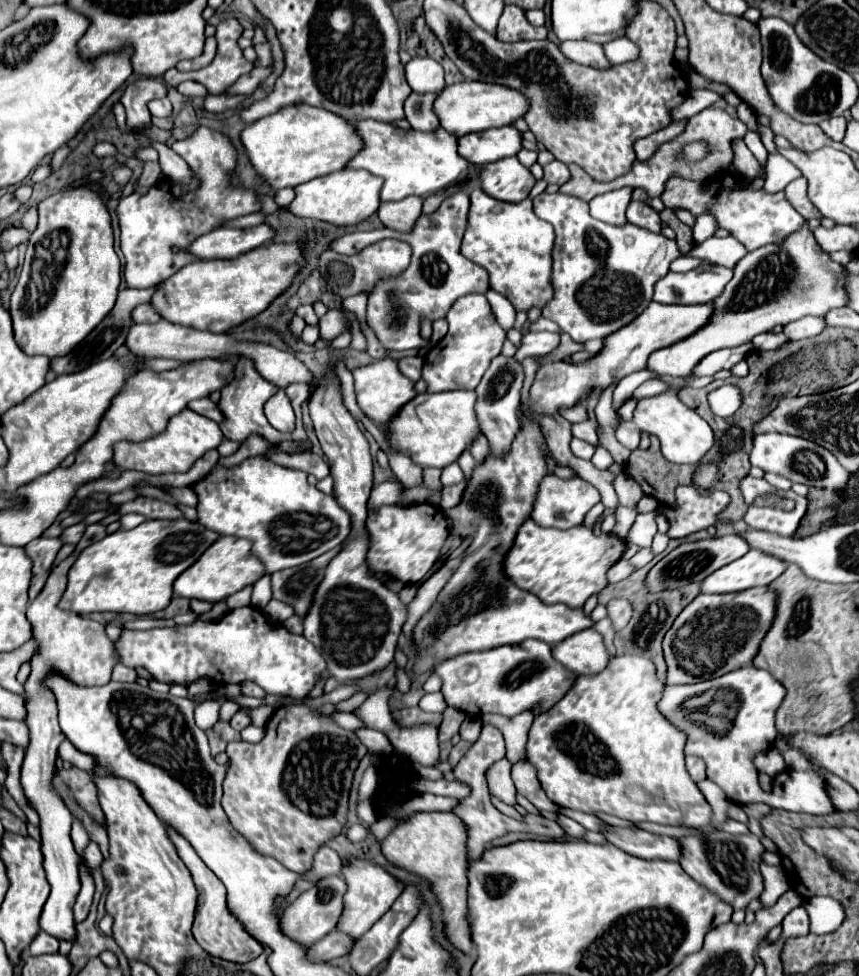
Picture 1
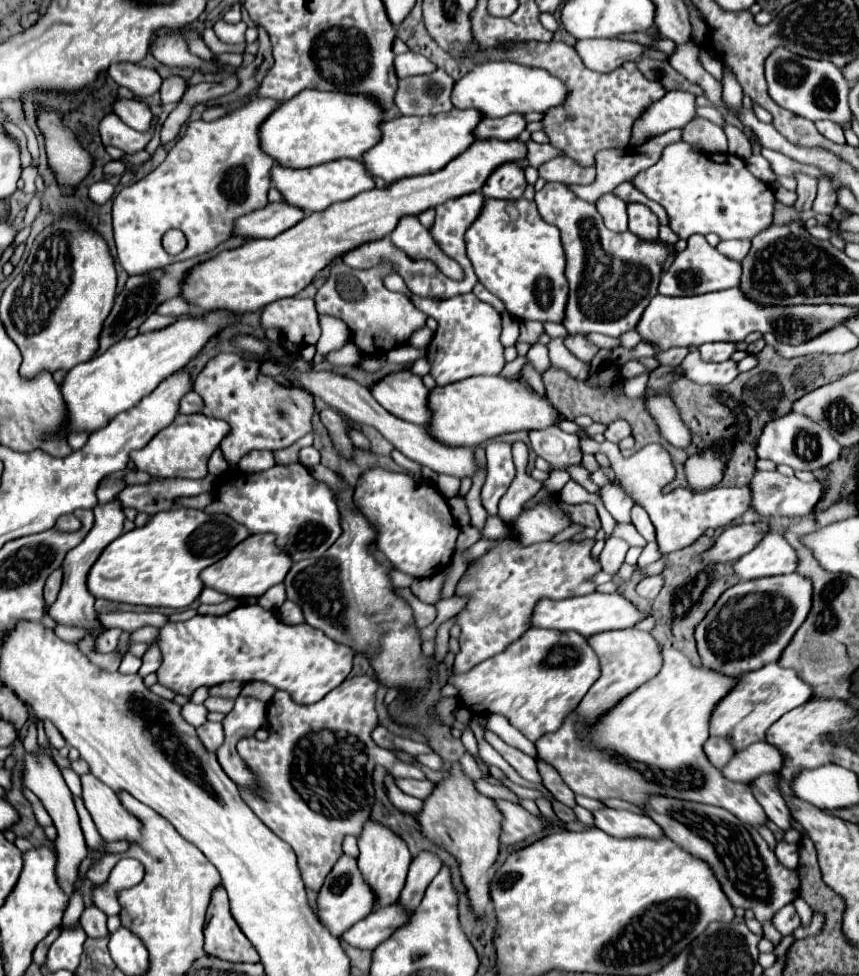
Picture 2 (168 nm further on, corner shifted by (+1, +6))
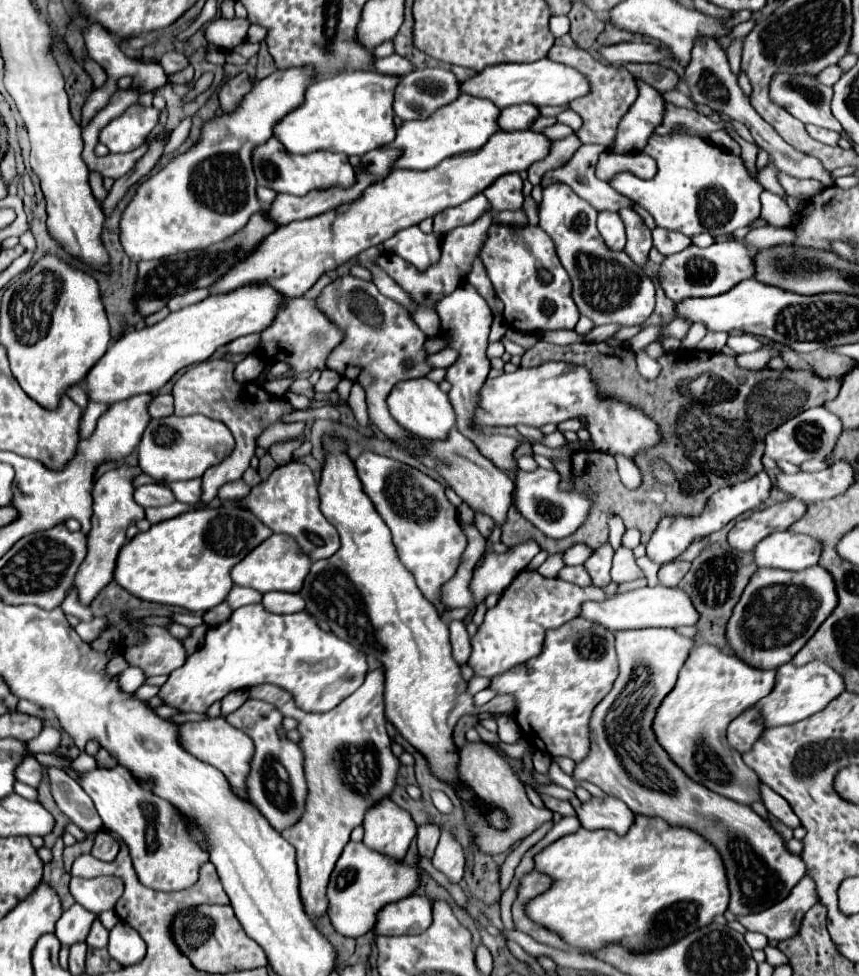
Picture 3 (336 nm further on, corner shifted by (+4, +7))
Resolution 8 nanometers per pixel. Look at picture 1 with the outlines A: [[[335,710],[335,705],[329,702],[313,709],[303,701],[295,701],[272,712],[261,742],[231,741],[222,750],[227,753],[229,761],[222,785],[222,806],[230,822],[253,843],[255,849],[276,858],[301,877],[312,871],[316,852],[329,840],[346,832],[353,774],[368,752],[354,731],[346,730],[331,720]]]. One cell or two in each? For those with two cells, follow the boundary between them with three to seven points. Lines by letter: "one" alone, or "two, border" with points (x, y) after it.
A: one

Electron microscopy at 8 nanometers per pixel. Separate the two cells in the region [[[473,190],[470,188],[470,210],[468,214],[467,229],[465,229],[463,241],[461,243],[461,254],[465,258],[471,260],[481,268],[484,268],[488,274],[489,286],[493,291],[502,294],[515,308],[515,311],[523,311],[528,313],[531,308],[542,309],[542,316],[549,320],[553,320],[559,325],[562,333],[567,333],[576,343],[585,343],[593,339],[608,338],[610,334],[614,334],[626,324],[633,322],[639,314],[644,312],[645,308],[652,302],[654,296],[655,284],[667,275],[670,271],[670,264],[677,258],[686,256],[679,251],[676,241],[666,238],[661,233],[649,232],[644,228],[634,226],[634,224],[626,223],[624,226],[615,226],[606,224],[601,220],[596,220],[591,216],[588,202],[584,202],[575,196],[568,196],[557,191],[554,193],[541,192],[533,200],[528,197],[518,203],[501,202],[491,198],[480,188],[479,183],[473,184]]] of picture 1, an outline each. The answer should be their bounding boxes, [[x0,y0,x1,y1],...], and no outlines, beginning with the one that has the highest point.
[[461,183,554,313],[532,191,686,343]]

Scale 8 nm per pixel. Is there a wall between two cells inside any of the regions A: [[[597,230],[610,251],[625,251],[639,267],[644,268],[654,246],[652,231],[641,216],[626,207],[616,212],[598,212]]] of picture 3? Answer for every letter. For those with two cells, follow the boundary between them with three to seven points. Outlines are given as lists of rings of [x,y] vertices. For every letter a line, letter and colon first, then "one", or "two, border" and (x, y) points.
A: two, border (616, 211), (625, 230), (624, 250)

